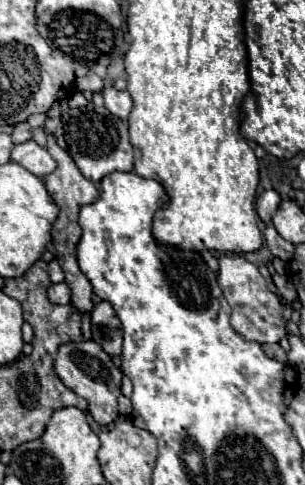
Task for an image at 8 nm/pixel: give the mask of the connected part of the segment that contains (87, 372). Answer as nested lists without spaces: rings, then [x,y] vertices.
[[[87,340],[87,342],[69,342],[69,344],[59,346],[59,354],[55,358],[55,372],[69,390],[73,390],[77,396],[89,402],[89,412],[99,426],[107,426],[119,416],[117,396],[121,392],[123,374],[113,364],[111,356],[107,356],[101,350],[99,344],[95,344],[93,340]]]

